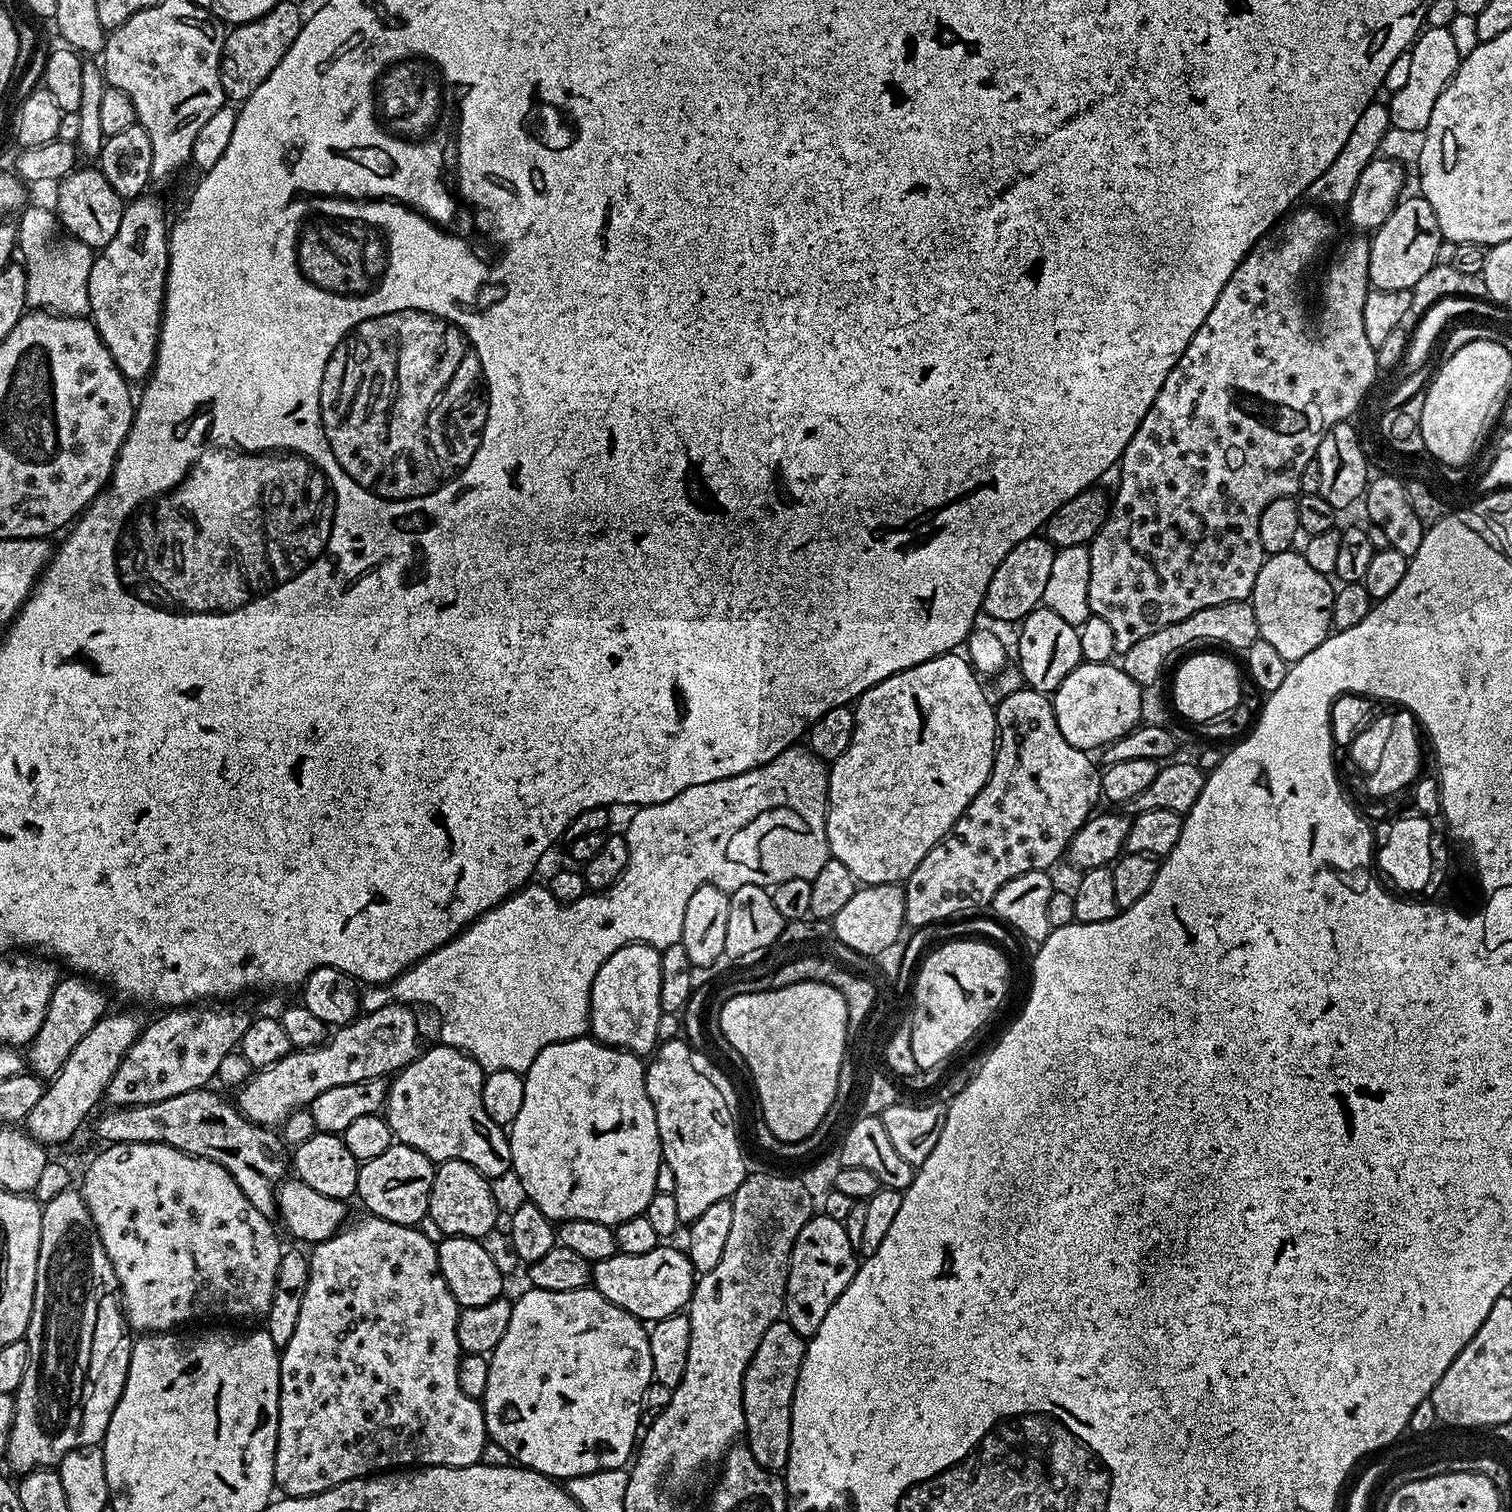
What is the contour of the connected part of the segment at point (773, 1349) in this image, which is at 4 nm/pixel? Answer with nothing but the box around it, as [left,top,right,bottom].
[742,1318,805,1474]

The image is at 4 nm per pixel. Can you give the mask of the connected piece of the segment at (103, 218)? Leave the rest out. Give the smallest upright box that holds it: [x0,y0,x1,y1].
[54,167,126,250]

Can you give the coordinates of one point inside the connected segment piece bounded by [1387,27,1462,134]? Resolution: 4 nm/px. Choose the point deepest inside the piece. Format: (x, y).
(1435, 57)

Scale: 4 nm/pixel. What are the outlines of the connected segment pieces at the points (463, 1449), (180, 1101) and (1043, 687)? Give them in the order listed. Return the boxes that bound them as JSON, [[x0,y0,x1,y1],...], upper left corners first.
[[274,1214,489,1498],[95,1086,281,1218],[1016,606,1082,694]]

